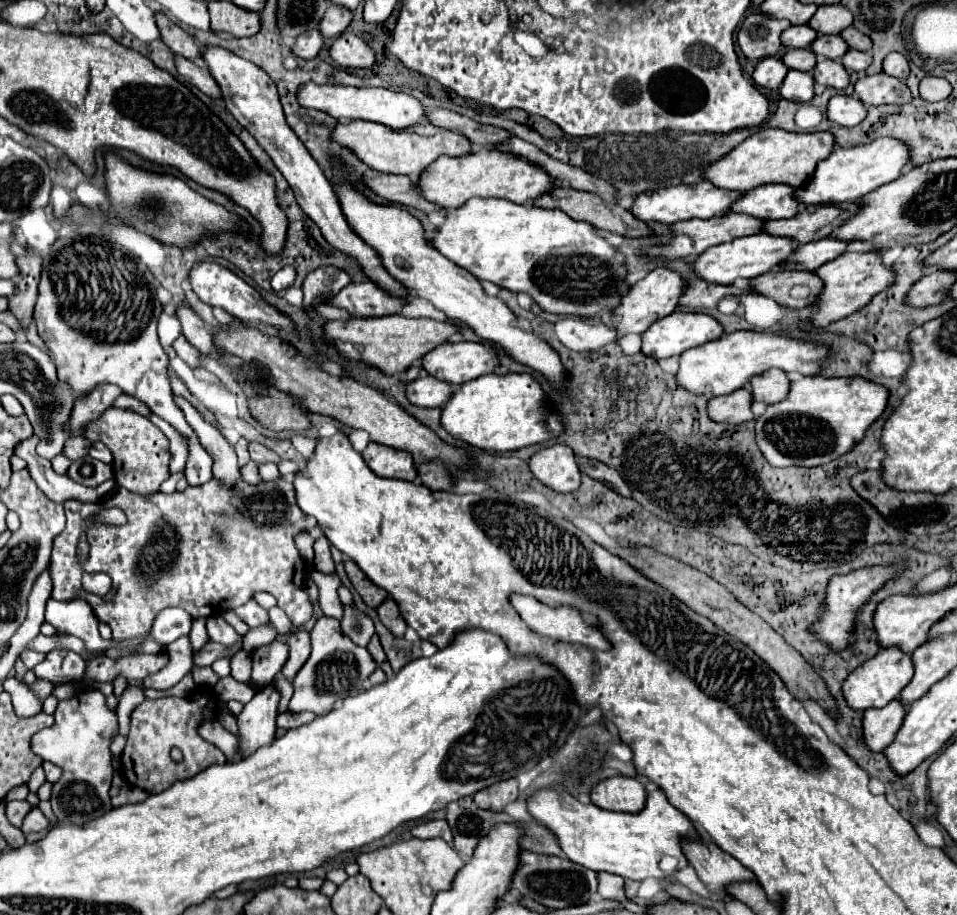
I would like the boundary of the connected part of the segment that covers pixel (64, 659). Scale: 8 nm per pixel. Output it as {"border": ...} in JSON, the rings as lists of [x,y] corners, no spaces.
{"border":[[[52,650],[46,654],[46,660],[32,668],[32,672],[38,678],[44,678],[48,682],[56,684],[68,684],[78,682],[86,676],[86,668],[82,664],[82,658],[68,658],[70,652],[66,650]]]}

